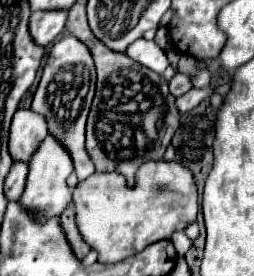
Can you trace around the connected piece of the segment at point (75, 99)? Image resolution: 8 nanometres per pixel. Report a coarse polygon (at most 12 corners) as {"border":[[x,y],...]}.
{"border":[[63,36],[31,108],[69,148],[79,180],[95,172],[85,120],[95,92],[89,48]]}

